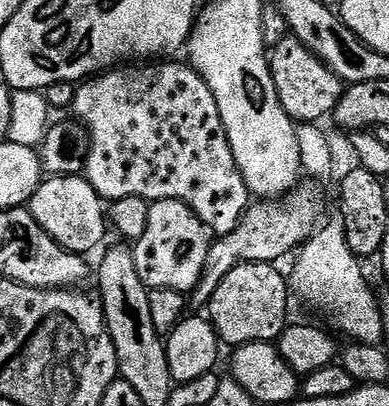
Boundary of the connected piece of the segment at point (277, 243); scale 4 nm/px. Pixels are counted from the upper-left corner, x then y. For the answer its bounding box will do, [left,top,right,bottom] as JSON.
[192,183,322,307]

